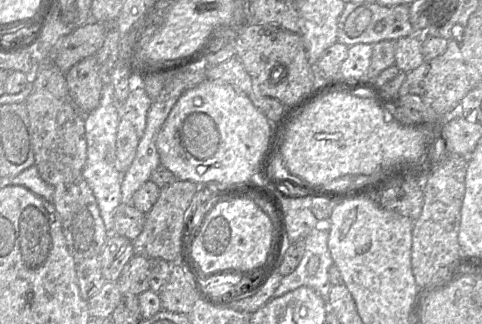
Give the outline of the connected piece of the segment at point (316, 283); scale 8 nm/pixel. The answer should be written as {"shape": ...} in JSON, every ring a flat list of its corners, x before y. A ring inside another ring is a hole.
{"shape":[[327,225,315,227,305,238,306,248,299,265,291,274,283,276,272,298,280,297,301,286,313,288,327,303,331,283,329,268,334,264,328,247]]}

